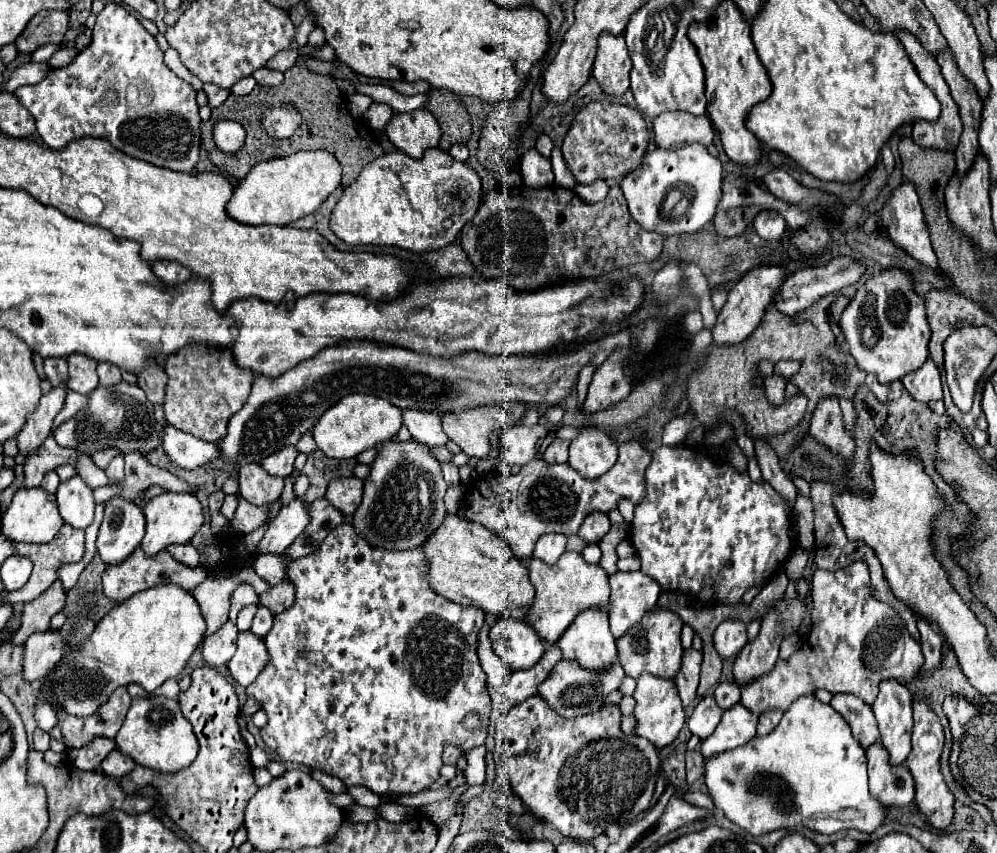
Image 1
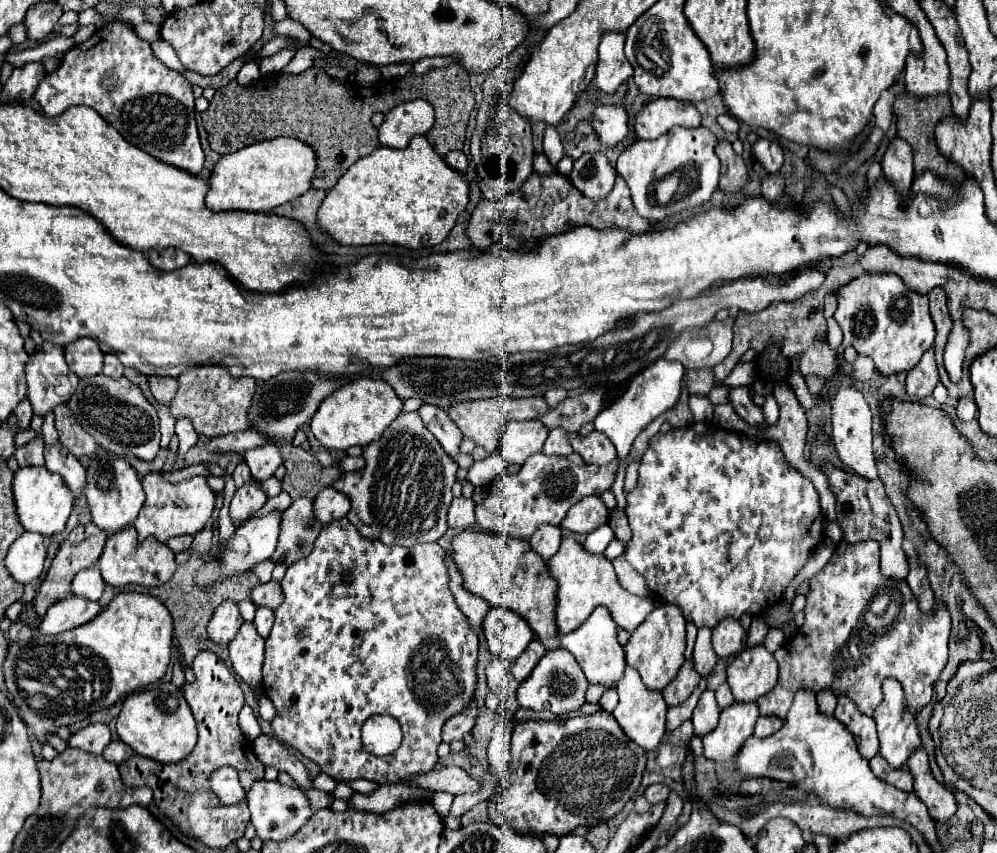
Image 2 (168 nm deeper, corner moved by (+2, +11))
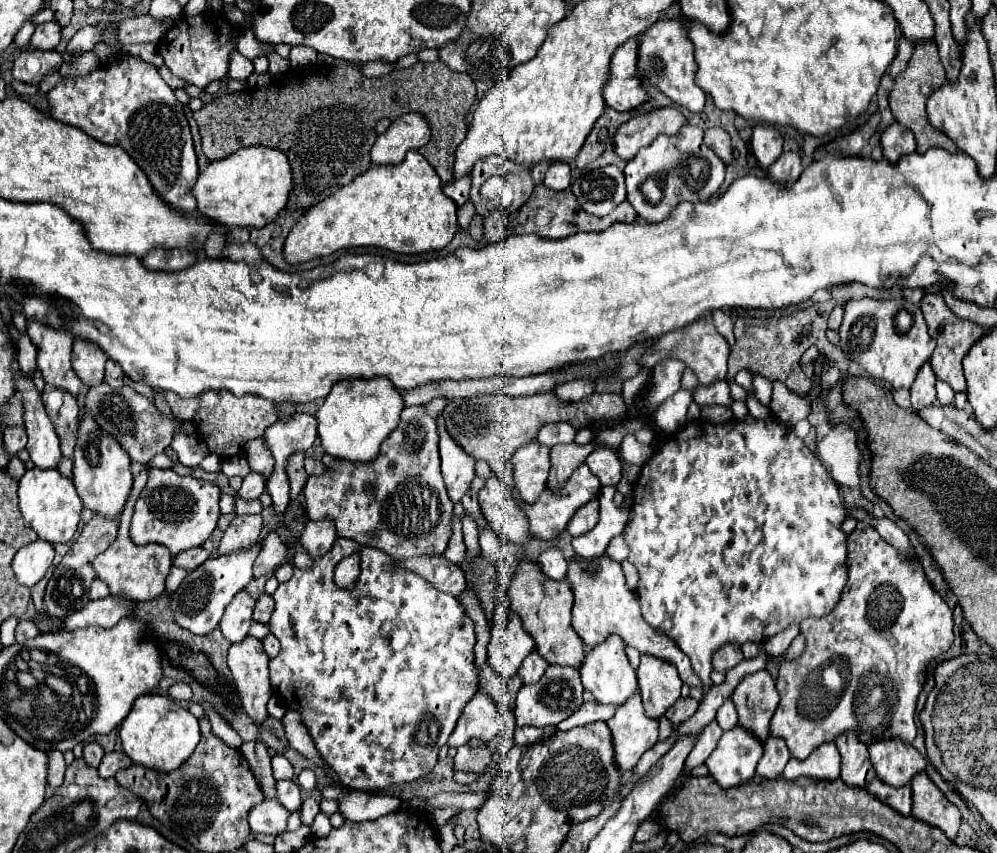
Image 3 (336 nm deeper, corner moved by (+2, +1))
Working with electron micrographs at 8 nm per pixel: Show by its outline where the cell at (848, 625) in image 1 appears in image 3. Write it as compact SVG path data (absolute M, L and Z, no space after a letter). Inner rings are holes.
M858 522L856 530L848 538L848 574L850 580L838 606L826 618L802 622L802 634L806 634L804 654L798 660L780 664L776 680L780 704L772 716L770 730L772 734L786 740L796 760L808 758L808 754L812 754L812 750L824 742L836 742L836 738L846 730L856 732L864 744L888 740L890 736L894 740L906 740L912 744L916 738L916 698L926 680L926 666L932 658L944 654L954 640L952 610L928 582L918 558L900 554L866 522ZM830 660L834 660L834 670L840 670L844 666L850 670L850 682L844 680L840 690L832 690L824 684L824 670ZM876 686L882 686L886 692L878 704L872 702Z

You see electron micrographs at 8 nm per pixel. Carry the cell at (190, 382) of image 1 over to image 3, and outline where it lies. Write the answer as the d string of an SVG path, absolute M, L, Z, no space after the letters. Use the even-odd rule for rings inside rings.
M208 390L200 396L200 400L202 400L202 404L194 418L198 436L208 446L208 452L218 454L220 458L232 458L232 456L244 454L244 446L250 440L260 438L264 434L264 430L278 420L276 404L268 402L264 398L256 398L256 396L236 398L236 396L228 394L228 390L220 390L220 392Z

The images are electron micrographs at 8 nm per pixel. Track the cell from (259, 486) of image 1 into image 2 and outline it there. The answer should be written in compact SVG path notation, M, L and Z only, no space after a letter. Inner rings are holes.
M250 478L248 482L244 482L242 488L236 490L236 494L232 498L232 504L230 504L232 522L248 520L250 512L262 508L266 500L268 500L268 496L262 490L262 484L256 478Z

